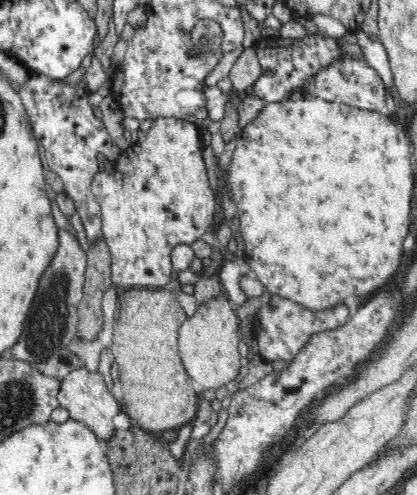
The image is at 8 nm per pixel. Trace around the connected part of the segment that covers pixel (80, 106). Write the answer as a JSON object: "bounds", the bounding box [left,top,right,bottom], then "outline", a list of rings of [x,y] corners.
{"bounds":[16,70,123,244],"outline":[[[29,70],[29,81],[25,85],[16,86],[19,96],[23,101],[23,106],[26,109],[30,124],[37,140],[37,143],[44,148],[44,156],[46,157],[46,164],[52,172],[56,172],[63,182],[63,192],[65,192],[72,200],[75,206],[75,211],[78,212],[84,232],[86,232],[87,242],[94,244],[96,238],[103,238],[104,231],[102,231],[102,215],[100,214],[100,205],[96,200],[95,194],[91,191],[94,175],[100,170],[100,160],[98,154],[104,156],[113,162],[118,155],[121,154],[123,145],[116,142],[108,132],[106,125],[102,119],[94,115],[94,110],[90,107],[89,96],[91,94],[87,85],[76,86],[62,85],[61,80],[52,80],[45,74],[37,71]]]}

